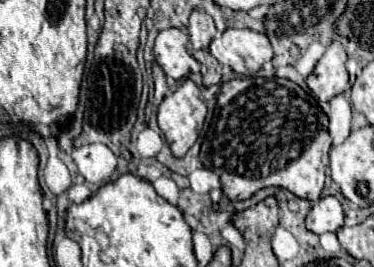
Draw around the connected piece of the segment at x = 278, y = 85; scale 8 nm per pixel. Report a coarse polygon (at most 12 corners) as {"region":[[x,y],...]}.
{"region":[[283,78],[221,84],[201,164],[231,202],[317,200],[327,116]]}

